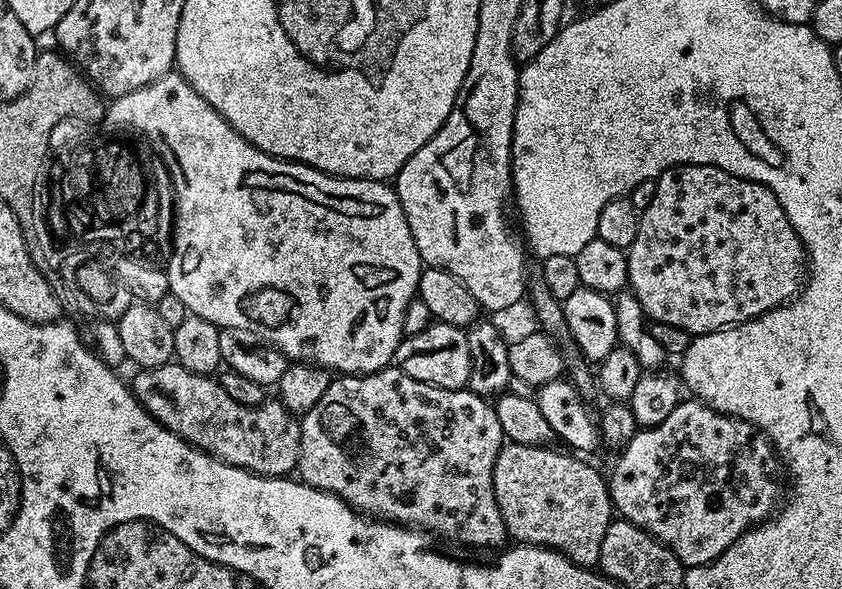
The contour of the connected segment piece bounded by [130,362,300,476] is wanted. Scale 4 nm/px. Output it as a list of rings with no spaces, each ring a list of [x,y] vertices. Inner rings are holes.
[[[169,362],[157,368],[140,368],[137,376],[130,380],[130,387],[140,405],[172,433],[179,436],[181,441],[193,444],[209,452],[217,461],[237,470],[247,470],[252,474],[266,476],[284,476],[287,468],[295,469],[300,463],[300,441],[293,438],[294,428],[284,420],[263,420],[256,408],[247,408],[242,402],[232,397],[219,379],[211,375],[203,376],[197,372],[186,370],[186,366]]]

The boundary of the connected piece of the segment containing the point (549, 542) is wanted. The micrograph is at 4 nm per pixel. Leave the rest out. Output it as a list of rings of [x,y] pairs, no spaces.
[[[511,442],[505,443],[504,447],[500,449],[500,453],[498,454],[498,458],[496,459],[496,465],[494,466],[494,474],[492,477],[494,478],[494,494],[496,495],[496,501],[498,502],[498,510],[502,514],[504,518],[504,525],[508,527],[508,535],[509,537],[515,538],[517,536],[517,541],[520,542],[527,542],[529,544],[534,544],[537,546],[543,546],[546,548],[554,548],[557,552],[560,552],[563,556],[567,556],[569,560],[572,561],[573,564],[578,564],[581,566],[596,566],[596,563],[600,560],[600,551],[603,550],[604,547],[606,547],[606,530],[609,526],[612,525],[612,521],[614,519],[614,509],[612,506],[612,499],[610,498],[610,494],[608,493],[608,481],[605,479],[605,477],[602,475],[600,476],[600,472],[596,468],[591,468],[590,465],[587,464],[587,459],[581,458],[579,455],[573,454],[571,451],[568,450],[562,450],[564,452],[559,452],[558,449],[552,448],[553,446],[545,446],[542,444],[514,444]]]

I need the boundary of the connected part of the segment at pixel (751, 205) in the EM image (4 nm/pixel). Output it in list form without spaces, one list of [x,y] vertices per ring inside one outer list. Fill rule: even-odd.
[[[686,164],[683,167],[668,168],[656,177],[656,193],[650,202],[640,212],[640,225],[638,226],[638,238],[627,248],[628,257],[628,284],[630,290],[642,302],[642,310],[649,321],[660,324],[669,324],[672,328],[681,328],[687,334],[699,334],[702,332],[718,332],[730,324],[739,324],[741,320],[750,320],[754,316],[760,316],[771,308],[779,307],[790,300],[797,292],[801,291],[806,280],[806,253],[794,226],[786,218],[778,198],[765,184],[759,184],[756,180],[744,180],[740,176],[730,174],[722,168],[716,168],[713,164]]]

